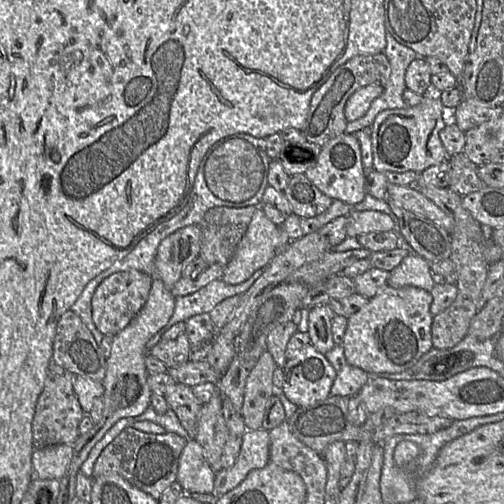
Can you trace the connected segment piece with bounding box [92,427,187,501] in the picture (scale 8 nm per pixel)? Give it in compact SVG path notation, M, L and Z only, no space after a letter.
M127 427L99 455L92 479L118 475L158 501L177 481L179 461L186 444L187 439L175 433L157 435Z

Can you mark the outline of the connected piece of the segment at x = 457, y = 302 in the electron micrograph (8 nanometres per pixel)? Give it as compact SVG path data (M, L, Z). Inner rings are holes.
M419 187L418 190L430 201L436 204L454 222L454 229L450 234L451 254L456 273L457 295L445 310L433 317L431 325L432 347L448 349L458 344L468 332L470 323L480 309L480 294L488 274L488 266L481 255L480 242L482 227L472 218L462 205L462 196L450 188Z

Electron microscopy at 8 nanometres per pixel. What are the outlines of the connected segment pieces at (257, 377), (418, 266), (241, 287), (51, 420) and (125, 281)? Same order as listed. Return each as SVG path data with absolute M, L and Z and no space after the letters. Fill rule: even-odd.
M265 351L247 378L242 406L247 431L262 428L266 406L274 396L273 374L276 368L271 354Z
M409 253L390 271L387 285L394 288L414 286L430 292L435 285L430 263L418 255Z
M264 268L257 270L248 280L237 285L229 285L222 279L217 279L193 294L176 297L173 315L168 323L147 342L147 352L160 342L162 335L174 324L185 322L196 315L210 313L223 300L242 295L249 290L263 272Z
M51 361L47 374L47 383L45 383L46 386L38 397L32 421L33 446L35 450L61 444L73 446L79 438L78 426L85 412L73 390L72 379L74 376L77 375L73 375Z
M138 270L122 271L105 278L96 288L92 301L92 320L104 336L122 331L145 305L152 283L152 276Z

